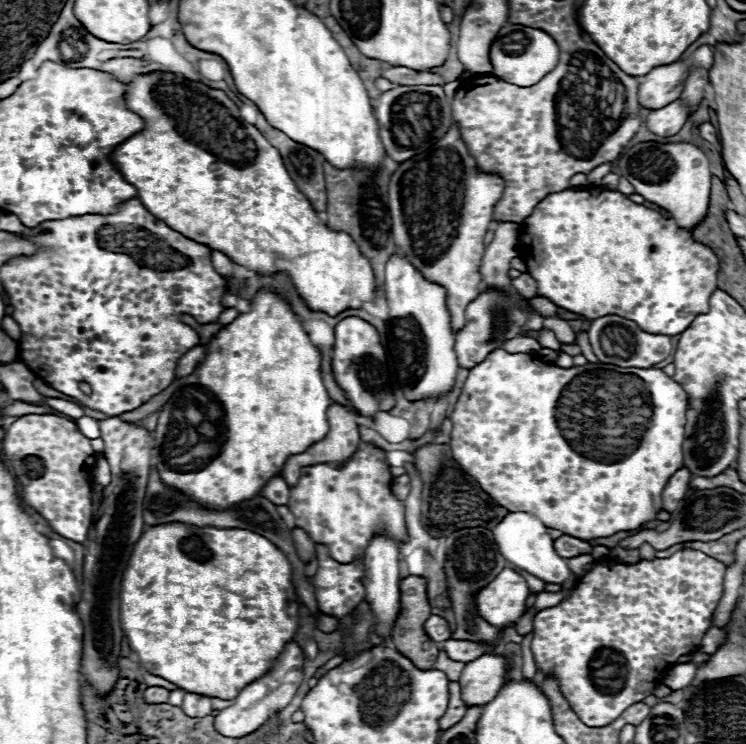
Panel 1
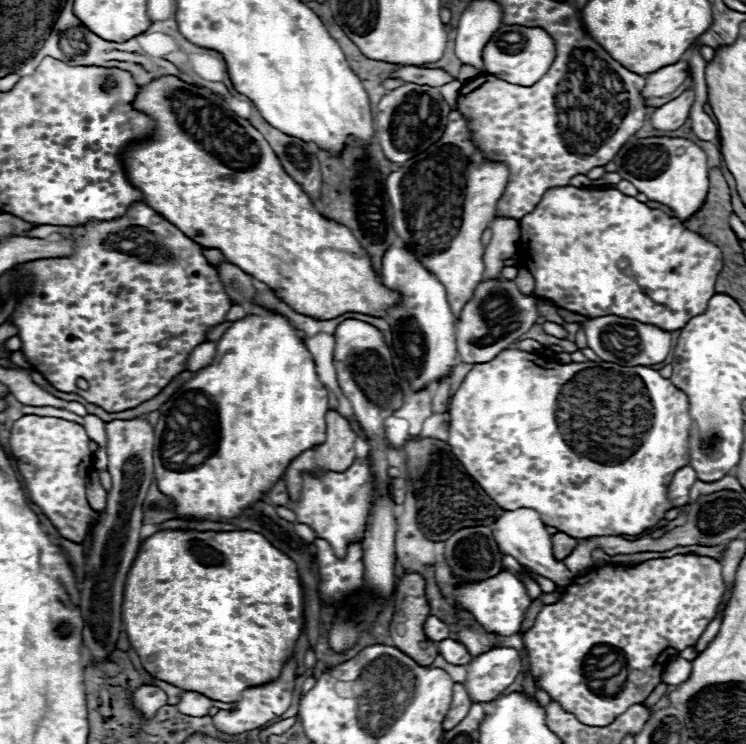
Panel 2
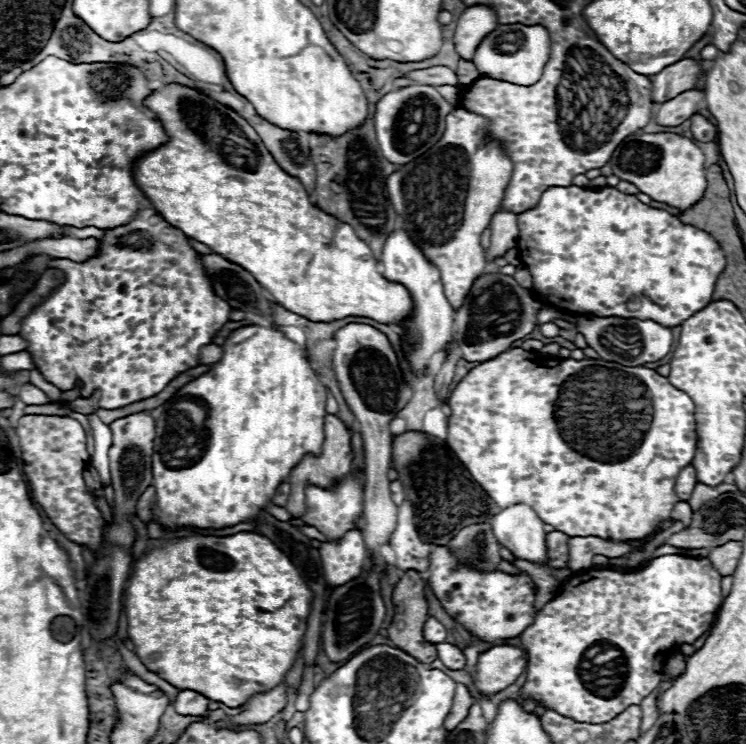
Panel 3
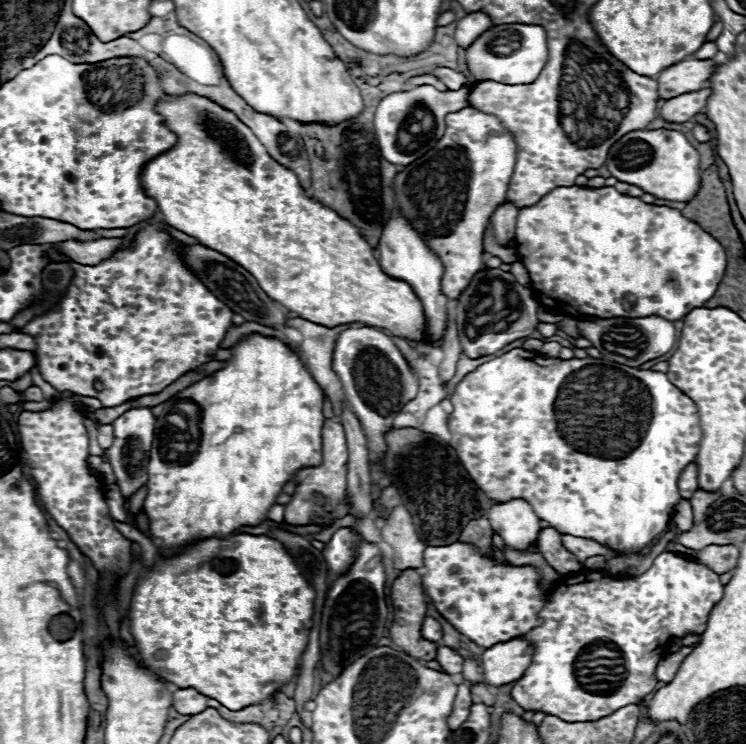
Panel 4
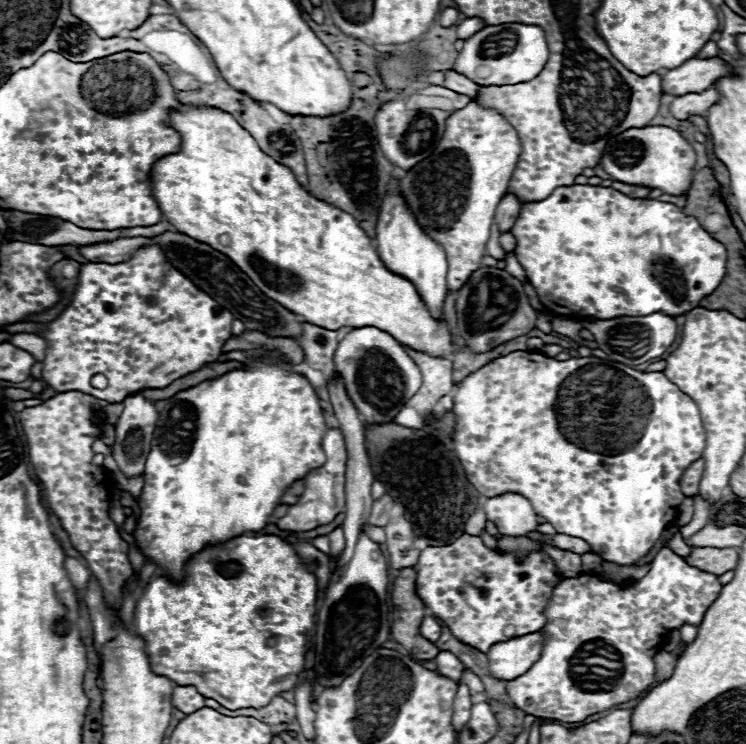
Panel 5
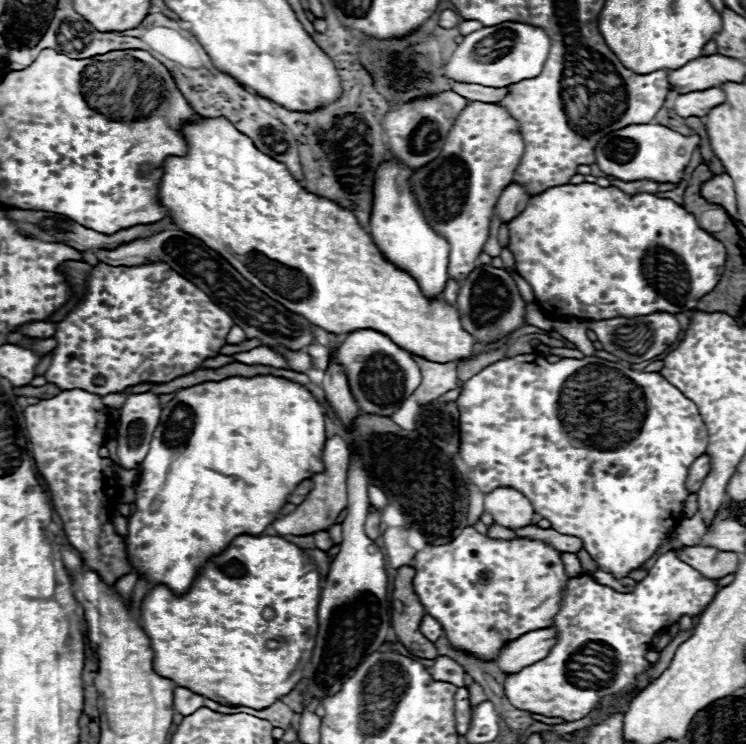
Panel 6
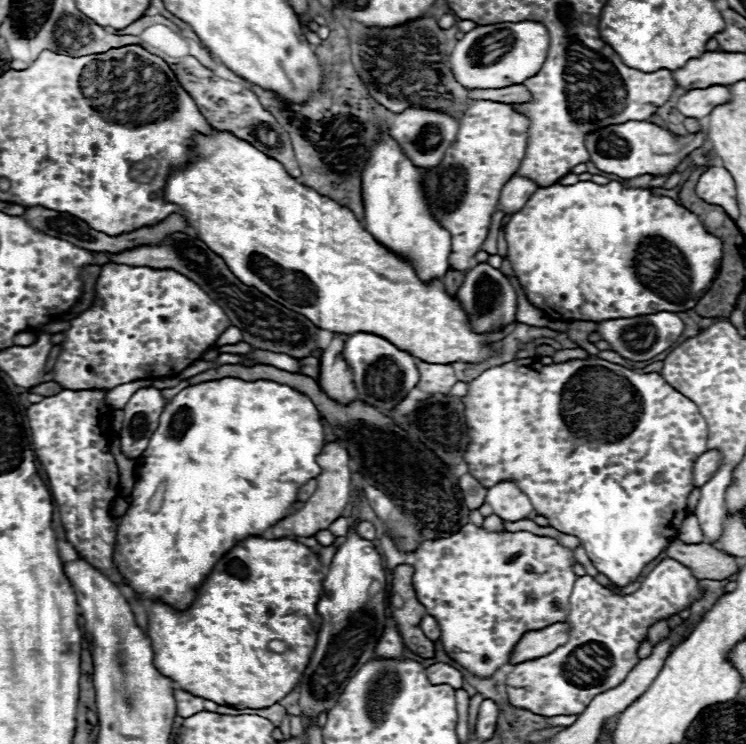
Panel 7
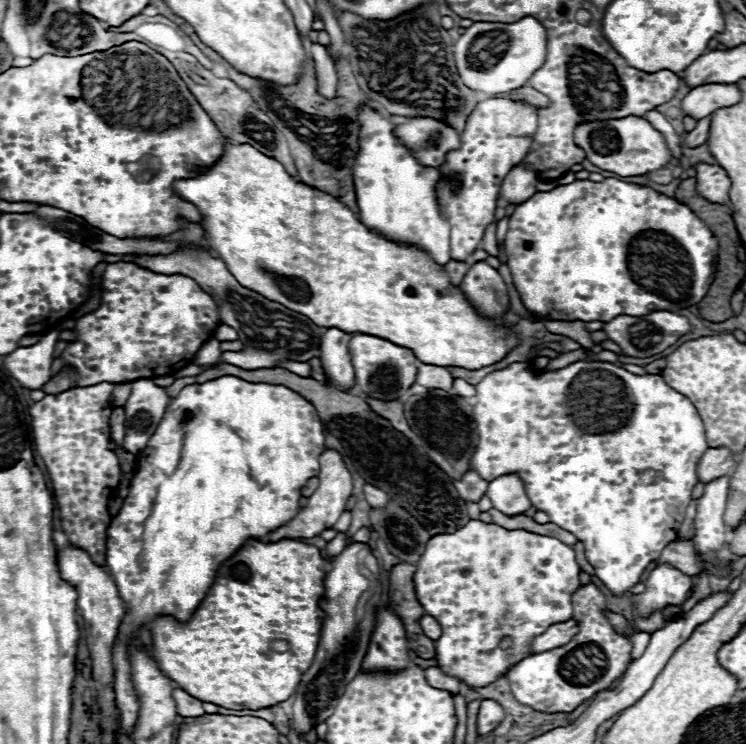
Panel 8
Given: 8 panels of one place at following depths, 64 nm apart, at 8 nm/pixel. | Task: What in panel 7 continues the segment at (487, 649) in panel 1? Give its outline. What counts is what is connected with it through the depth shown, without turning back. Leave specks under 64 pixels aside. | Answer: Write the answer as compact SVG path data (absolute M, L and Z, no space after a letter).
M438 662L438 664L434 664L434 666L428 666L426 670L428 670L428 678L432 678L432 682L436 682L436 684L440 684L440 682L450 684L450 686L456 688L456 690L462 688L464 676L462 676L462 672L460 672L458 668L454 668L452 664L448 664L448 662Z

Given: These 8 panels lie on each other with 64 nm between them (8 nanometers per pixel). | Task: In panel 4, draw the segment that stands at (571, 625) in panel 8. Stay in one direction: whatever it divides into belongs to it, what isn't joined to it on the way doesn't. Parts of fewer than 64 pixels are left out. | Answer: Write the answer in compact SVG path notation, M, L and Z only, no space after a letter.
M522 638L498 642L482 654L482 678L488 686L504 686L516 682L532 660L532 646Z

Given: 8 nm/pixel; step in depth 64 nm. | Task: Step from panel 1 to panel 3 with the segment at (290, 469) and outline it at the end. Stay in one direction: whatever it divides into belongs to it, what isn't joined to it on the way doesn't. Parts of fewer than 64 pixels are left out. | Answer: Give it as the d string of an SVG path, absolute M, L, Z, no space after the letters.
M326 414L326 420L324 420L324 446L322 446L322 454L320 456L312 456L312 454L306 454L288 474L288 482L290 482L290 494L288 494L288 504L286 504L286 510L294 516L294 518L300 518L300 514L304 514L304 486L310 482L310 484L318 484L318 486L330 486L334 478L342 478L350 472L352 468L352 460L354 460L354 454L352 454L352 442L350 442L350 430L346 428L346 424L334 416L334 414Z

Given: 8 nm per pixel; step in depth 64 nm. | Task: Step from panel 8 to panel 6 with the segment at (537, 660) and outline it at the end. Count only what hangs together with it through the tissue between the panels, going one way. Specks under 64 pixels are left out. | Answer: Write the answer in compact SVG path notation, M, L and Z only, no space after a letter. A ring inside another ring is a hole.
M672 550L660 554L648 576L626 594L598 584L590 574L570 578L552 622L558 630L558 642L546 658L506 678L504 690L510 704L530 714L564 718L566 722L588 716L604 696L634 690L636 676L650 668L646 652L654 634L676 624L682 616L698 616L716 592L716 580L684 564ZM602 642L614 650L610 660L602 660Z

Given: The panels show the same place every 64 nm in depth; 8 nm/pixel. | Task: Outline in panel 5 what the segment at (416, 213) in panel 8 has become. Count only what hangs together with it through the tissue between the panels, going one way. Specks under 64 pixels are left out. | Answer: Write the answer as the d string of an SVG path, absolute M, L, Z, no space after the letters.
M398 194L384 198L384 206L380 208L380 222L376 224L376 242L376 250L384 266L390 272L410 280L416 286L424 304L428 306L430 314L438 320L442 316L442 306L446 298L446 254L436 242L432 242L424 234L424 230L420 230L420 226L412 218L412 212Z

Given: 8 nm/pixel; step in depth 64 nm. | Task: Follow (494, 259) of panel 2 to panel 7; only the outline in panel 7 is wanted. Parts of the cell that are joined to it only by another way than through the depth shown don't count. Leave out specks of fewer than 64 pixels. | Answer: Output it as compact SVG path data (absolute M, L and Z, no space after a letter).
M514 174L502 188L500 194L500 202L498 208L504 214L516 214L518 210L524 208L524 204L528 202L528 198L538 190L538 186L528 180L528 178L520 178L518 174Z

